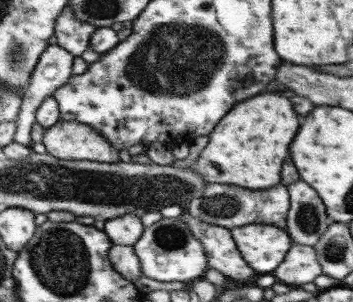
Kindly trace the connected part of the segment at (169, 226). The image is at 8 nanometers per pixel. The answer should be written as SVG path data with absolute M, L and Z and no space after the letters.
M160 218L143 228L140 239L132 245L141 272L154 281L180 281L190 283L205 277L206 256L202 244L192 235L187 223L180 218Z

